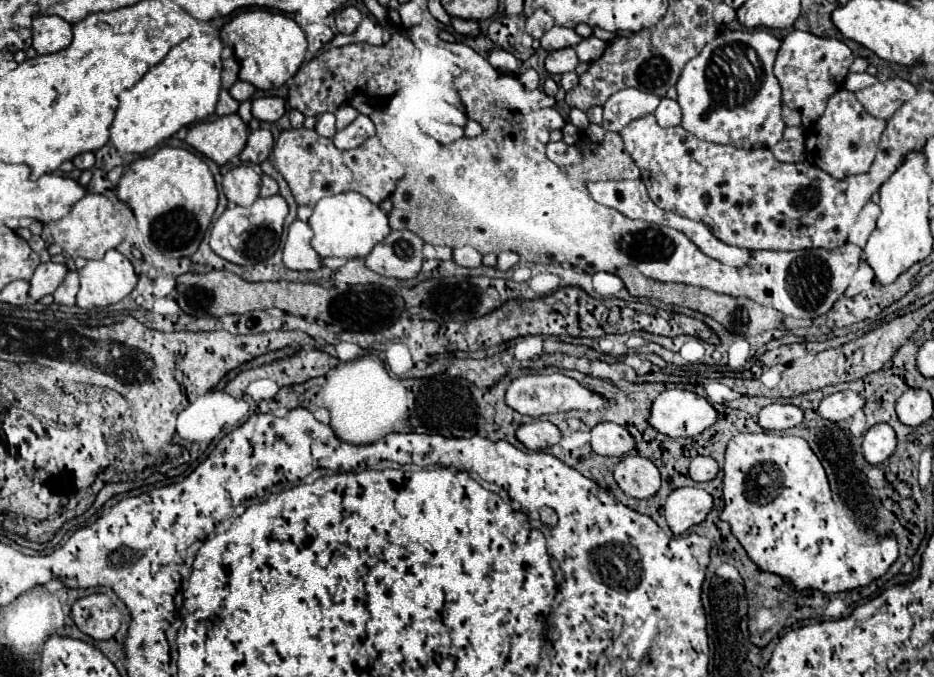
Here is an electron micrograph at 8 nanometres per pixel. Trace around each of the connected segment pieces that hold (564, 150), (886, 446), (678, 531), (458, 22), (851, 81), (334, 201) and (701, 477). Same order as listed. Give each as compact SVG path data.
M548 143L546 145L546 155L550 161L554 161L556 165L574 165L580 163L580 151L574 145L566 145L566 143Z
M880 423L866 431L862 451L864 451L864 457L868 463L878 465L878 463L886 461L894 453L894 449L896 449L896 433L890 425Z
M682 487L668 495L664 511L668 527L674 535L682 535L686 529L702 523L710 513L714 499L710 493L698 487Z
M452 17L452 27L460 35L478 35L478 23L476 21L470 21L470 19Z
M850 73L850 75L846 77L844 87L846 87L848 91L858 91L858 89L864 89L864 87L868 87L868 85L874 85L876 81L878 81L878 77L868 75L868 73Z
M354 191L338 193L318 201L314 213L308 219L308 225L314 231L310 245L320 257L366 257L372 247L390 233L386 211L382 211L378 205Z
M696 457L690 463L690 477L694 481L710 481L718 473L718 463L712 457Z

